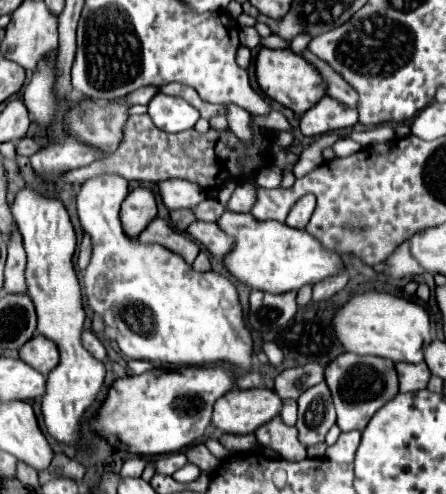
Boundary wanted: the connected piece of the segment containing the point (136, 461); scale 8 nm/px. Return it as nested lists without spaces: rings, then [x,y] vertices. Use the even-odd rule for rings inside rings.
[[[132,456],[130,460],[124,462],[122,470],[120,470],[120,476],[128,476],[128,478],[140,478],[142,472],[146,468],[146,460],[140,458],[140,456]]]

